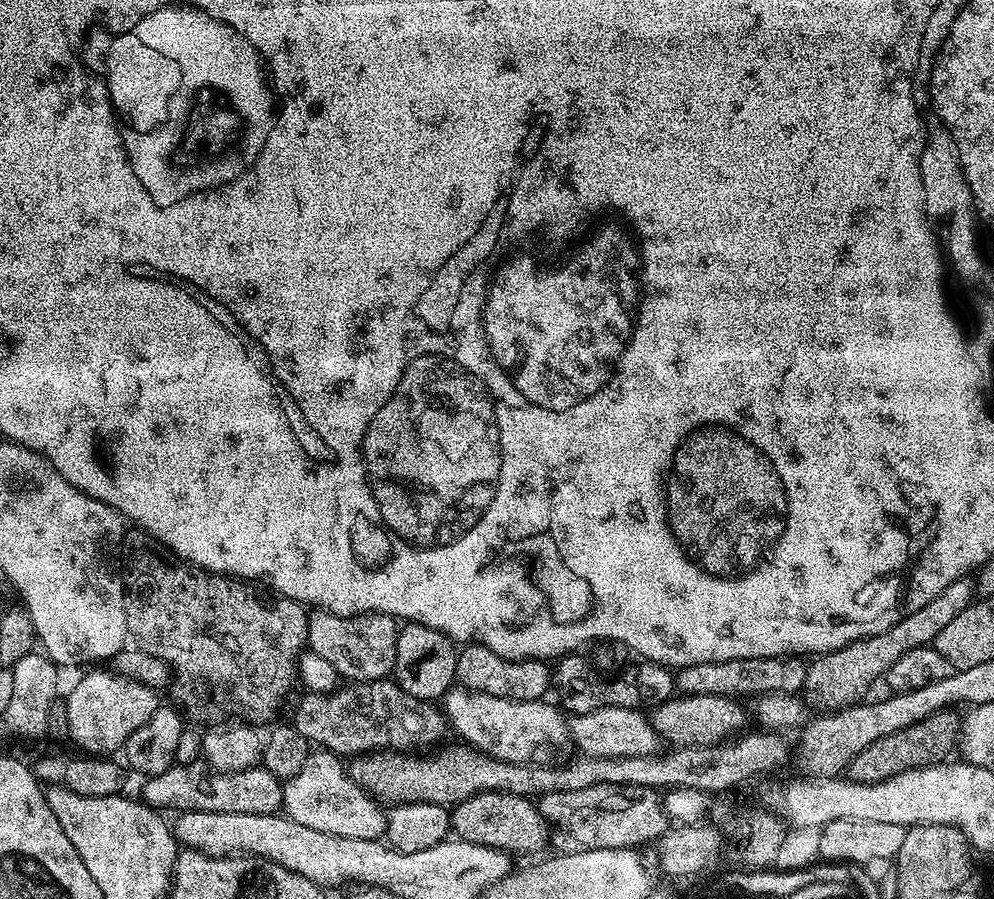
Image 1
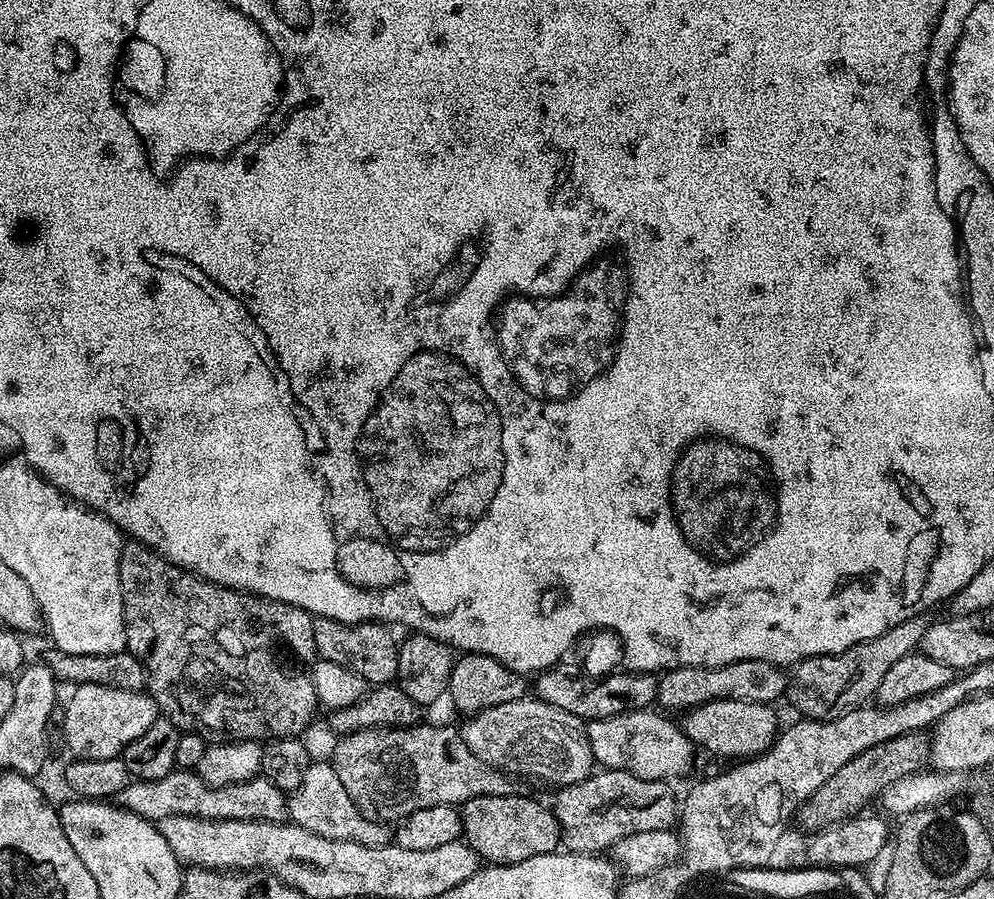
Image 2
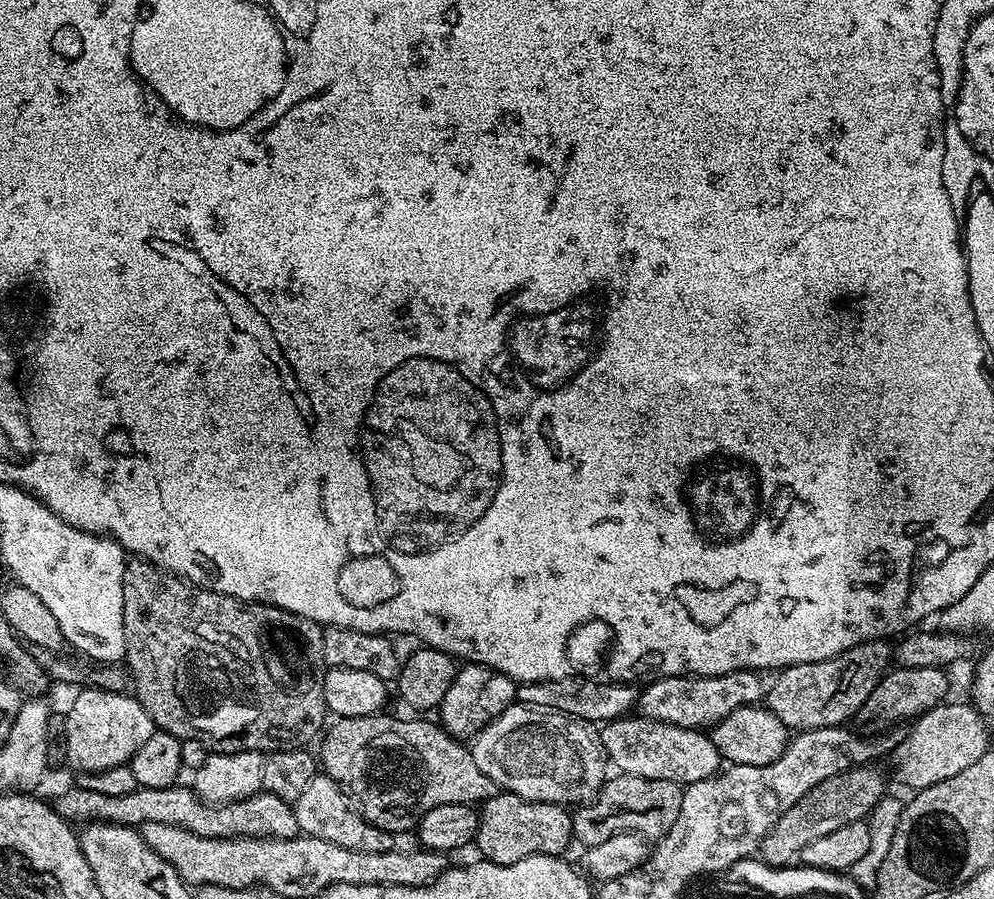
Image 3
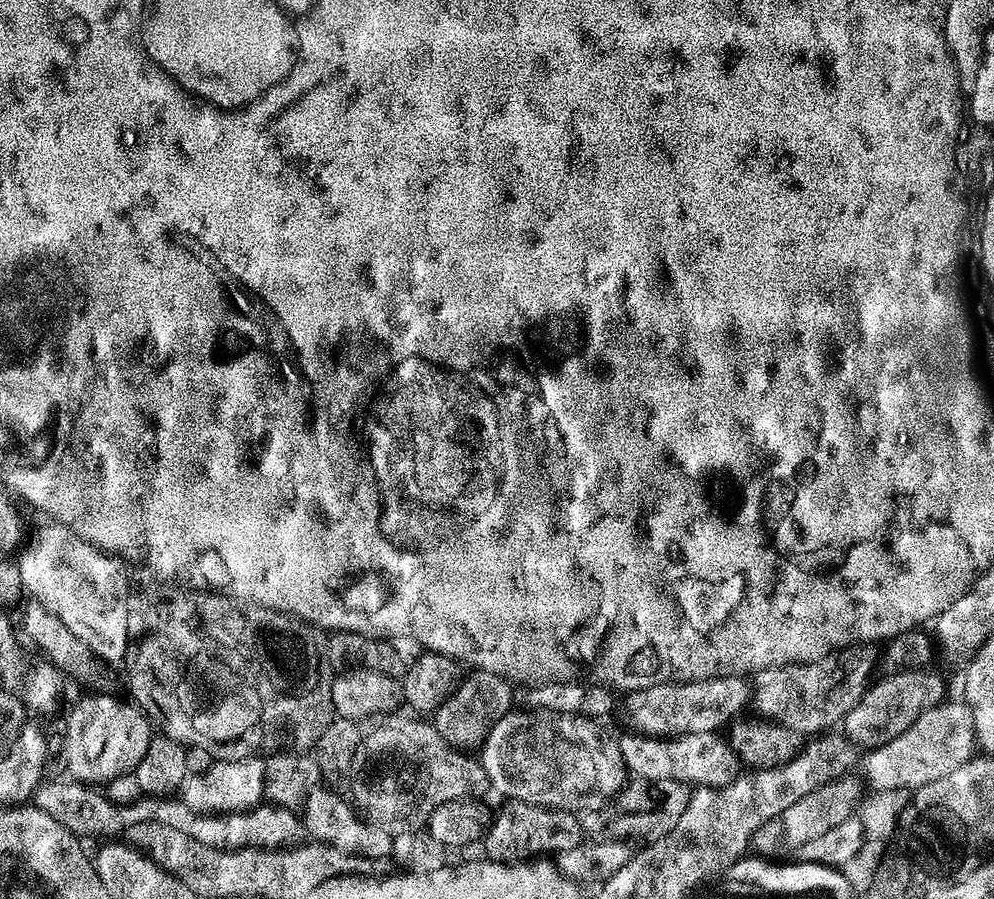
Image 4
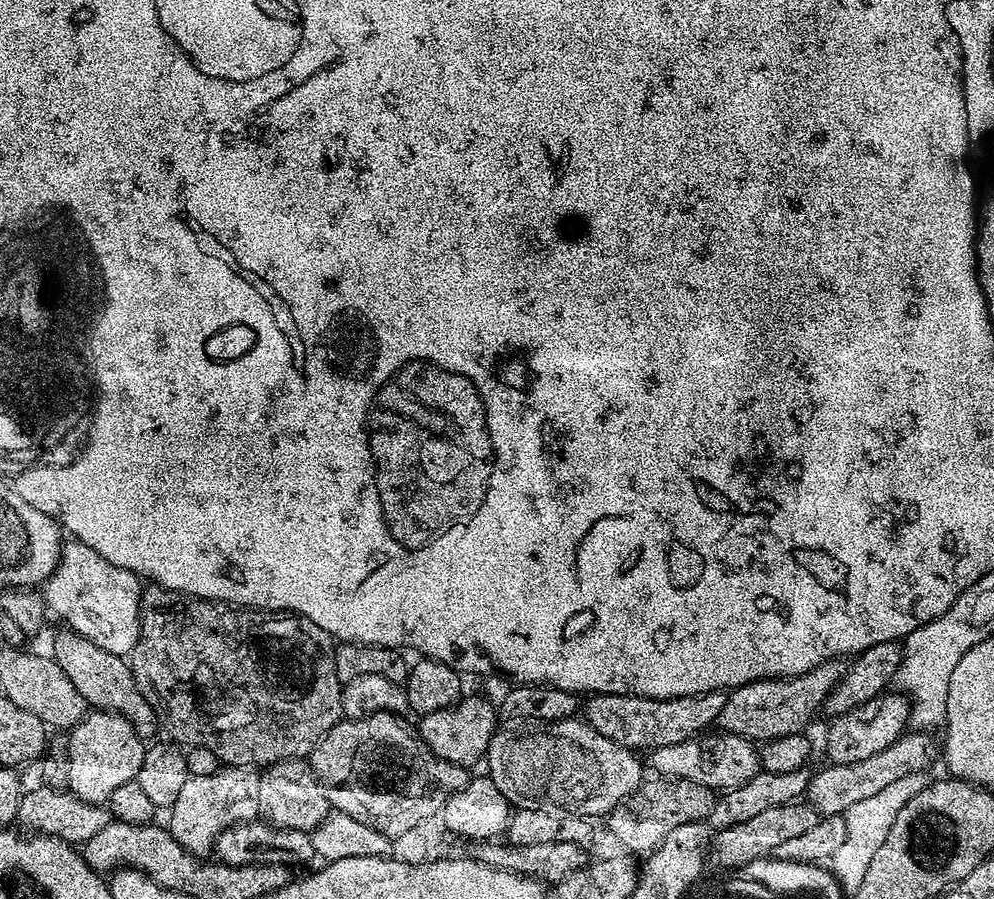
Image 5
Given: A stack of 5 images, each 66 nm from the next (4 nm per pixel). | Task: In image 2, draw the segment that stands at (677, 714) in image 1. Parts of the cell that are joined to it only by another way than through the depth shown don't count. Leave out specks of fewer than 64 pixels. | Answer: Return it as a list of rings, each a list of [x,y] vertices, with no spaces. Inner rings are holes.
[[[715,700],[683,713],[682,729],[697,749],[705,748],[712,756],[725,756],[728,762],[740,762],[764,755],[776,743],[782,724],[776,721],[774,709],[772,704]]]

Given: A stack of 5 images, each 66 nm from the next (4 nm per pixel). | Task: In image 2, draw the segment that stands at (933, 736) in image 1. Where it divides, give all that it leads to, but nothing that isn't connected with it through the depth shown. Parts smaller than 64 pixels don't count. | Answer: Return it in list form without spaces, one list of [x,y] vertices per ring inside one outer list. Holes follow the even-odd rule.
[[[915,732],[904,734],[902,738],[892,738],[890,742],[880,742],[878,746],[870,746],[870,750],[862,750],[858,758],[850,758],[850,762],[846,762],[834,778],[822,782],[822,786],[818,786],[818,790],[814,790],[814,794],[800,805],[798,820],[800,816],[801,826],[815,834],[861,815],[867,809],[864,807],[871,800],[879,801],[884,791],[894,786],[894,782],[921,771],[929,763],[931,749],[931,739],[924,732]]]

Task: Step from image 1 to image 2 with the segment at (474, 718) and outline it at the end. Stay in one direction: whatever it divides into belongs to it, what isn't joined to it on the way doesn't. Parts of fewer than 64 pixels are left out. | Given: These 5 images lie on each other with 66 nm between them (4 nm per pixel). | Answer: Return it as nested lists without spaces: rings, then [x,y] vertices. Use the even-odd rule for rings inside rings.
[[[536,698],[511,700],[493,708],[469,715],[462,727],[462,735],[466,746],[483,764],[506,772],[513,778],[525,776],[528,780],[541,780],[544,784],[567,786],[581,784],[594,772],[594,761],[585,725],[574,714],[566,714],[566,710],[558,710],[558,706],[550,706]]]

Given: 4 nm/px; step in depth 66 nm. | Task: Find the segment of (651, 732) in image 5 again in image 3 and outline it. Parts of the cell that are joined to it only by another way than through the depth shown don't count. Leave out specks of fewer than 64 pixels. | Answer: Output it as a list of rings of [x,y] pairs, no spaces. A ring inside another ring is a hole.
[[[756,670],[731,672],[721,676],[667,676],[661,680],[645,683],[638,692],[638,712],[643,719],[674,728],[707,729],[718,723],[726,714],[747,704],[759,705],[766,696],[765,681],[760,681],[761,673]]]

